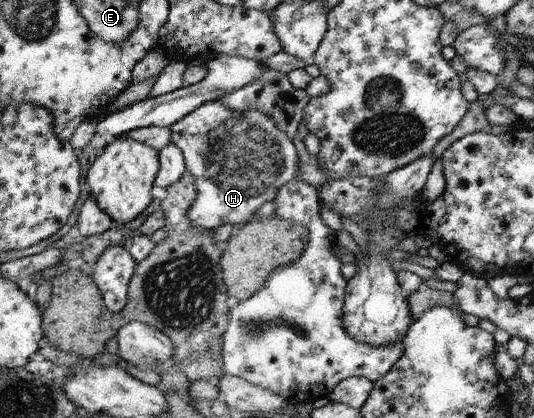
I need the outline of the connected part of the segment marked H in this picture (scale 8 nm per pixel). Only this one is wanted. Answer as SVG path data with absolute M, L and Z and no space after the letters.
M219 101L201 104L193 112L169 127L171 143L181 150L185 158L185 168L194 178L196 198L187 216L190 223L202 230L217 230L223 225L248 223L257 218L257 212L266 202L277 199L286 184L299 178L299 157L293 140L275 125L275 121L256 109L233 112Z

